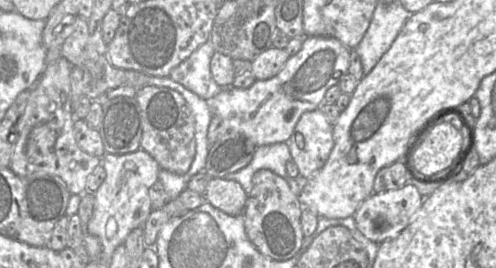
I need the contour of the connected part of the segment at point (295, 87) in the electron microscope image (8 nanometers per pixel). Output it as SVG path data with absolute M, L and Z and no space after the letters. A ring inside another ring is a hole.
M306 36L300 51L290 56L280 72L266 80L256 80L247 89L226 87L210 101L212 115L227 120L230 131L248 137L257 147L287 142L300 117L318 109L325 93L348 73L350 50L334 37Z

